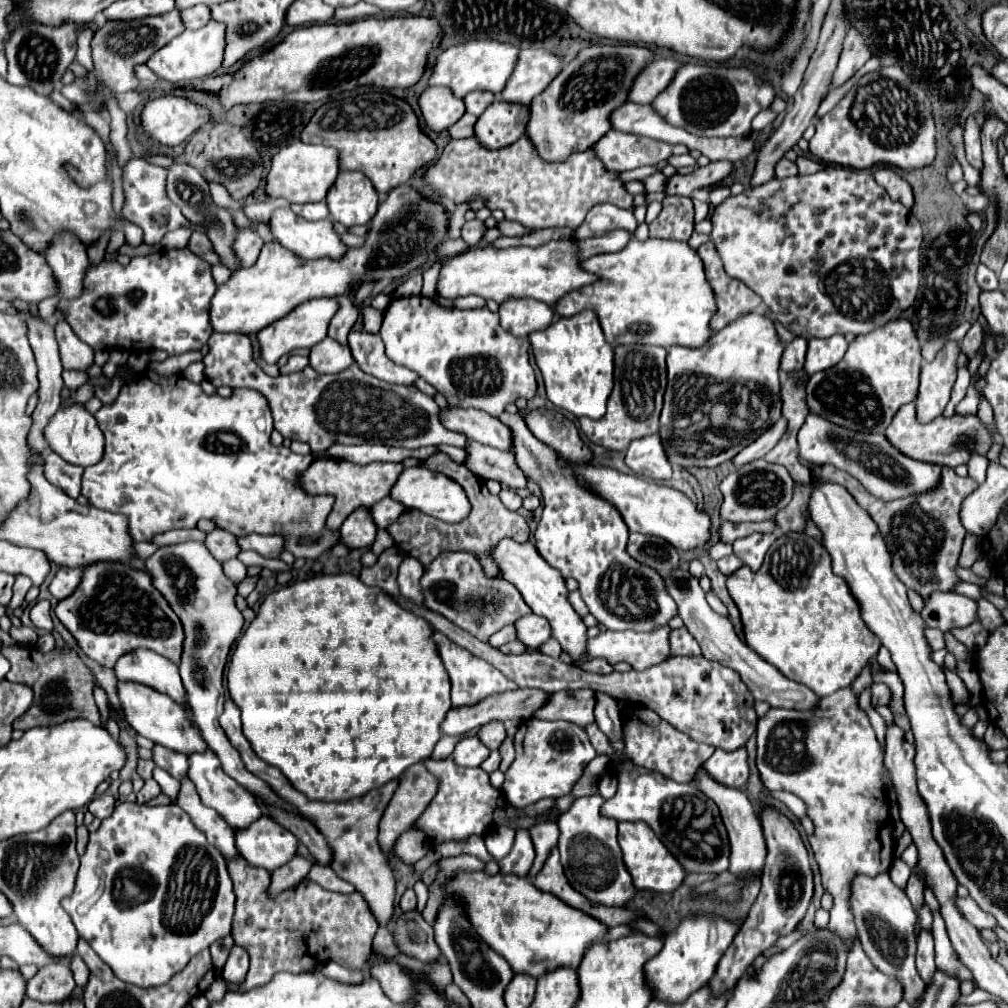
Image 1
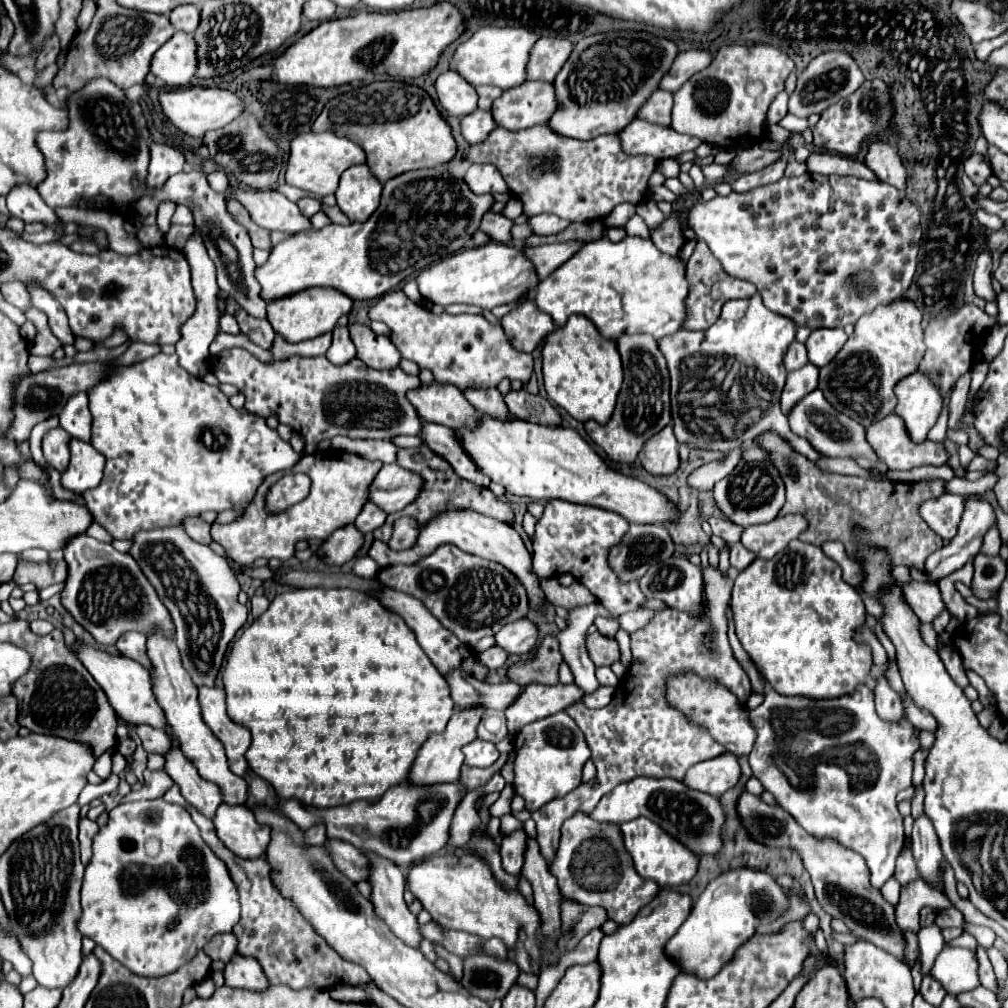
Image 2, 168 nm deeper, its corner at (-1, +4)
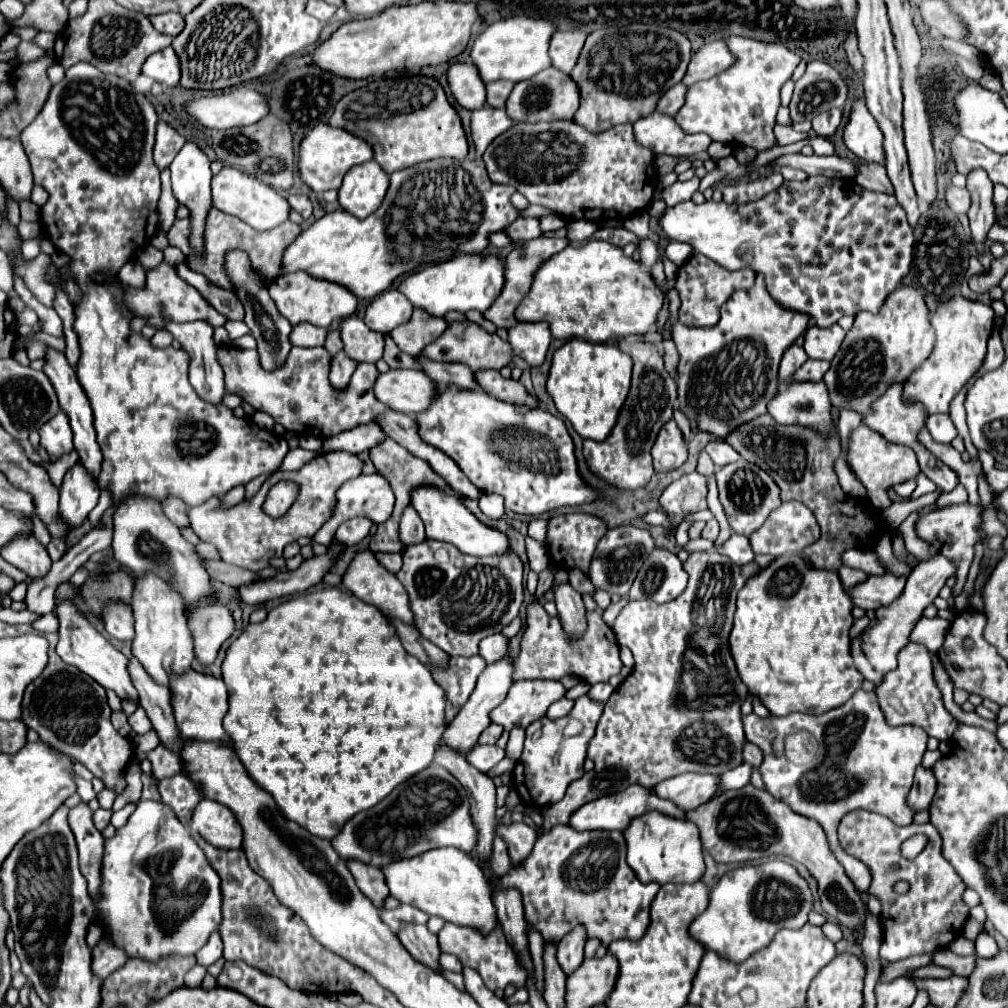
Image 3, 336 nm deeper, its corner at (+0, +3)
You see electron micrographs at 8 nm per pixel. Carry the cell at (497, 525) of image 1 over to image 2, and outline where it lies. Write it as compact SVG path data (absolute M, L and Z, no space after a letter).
M426 446L398 448L396 464L402 466L402 468L406 468L406 470L410 470L410 472L414 472L414 474L420 474L420 478L422 478L422 490L420 490L418 498L414 502L410 502L404 510L394 512L394 514L388 514L386 522L378 530L374 530L374 538L376 540L382 540L382 542L390 540L390 536L392 536L392 524L400 516L412 516L412 518L416 518L416 520L420 520L424 524L434 514L438 514L442 510L452 510L452 508L472 508L472 510L482 512L486 516L498 518L500 522L506 522L506 524L510 524L514 520L514 514L512 514L510 504L500 502L488 488L478 488L478 486L474 486L470 482L462 482L462 478L458 478L454 474L454 470L450 470L450 464L444 462L442 458L438 458L436 454L432 454L432 450L426 450Z

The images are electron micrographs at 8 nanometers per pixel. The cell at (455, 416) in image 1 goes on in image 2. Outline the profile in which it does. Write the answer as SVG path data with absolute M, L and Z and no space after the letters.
M422 384L414 390L406 392L408 402L414 406L418 416L426 422L436 422L448 428L458 428L458 424L474 424L478 412L470 402L466 402L464 394L454 384Z

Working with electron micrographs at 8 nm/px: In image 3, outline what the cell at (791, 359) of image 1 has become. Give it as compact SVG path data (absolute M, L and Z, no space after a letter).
M791 345L783 353L783 359L781 359L781 365L779 365L779 377L781 377L781 381L789 379L805 361L807 361L807 353L803 351L803 347Z

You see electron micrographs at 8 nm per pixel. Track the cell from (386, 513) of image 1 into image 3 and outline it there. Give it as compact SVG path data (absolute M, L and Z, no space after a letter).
M359 517L359 519L349 519L345 523L341 523L341 527L337 529L335 533L335 539L345 543L347 547L359 543L363 537L369 535L369 529L371 529L371 521L365 519L365 517Z

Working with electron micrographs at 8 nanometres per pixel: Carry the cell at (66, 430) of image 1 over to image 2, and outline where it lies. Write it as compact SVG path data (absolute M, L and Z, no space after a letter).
M76 438L70 442L70 456L70 464L62 472L60 484L76 496L82 496L86 490L92 490L100 484L104 460L102 454L92 448L92 444L78 442Z

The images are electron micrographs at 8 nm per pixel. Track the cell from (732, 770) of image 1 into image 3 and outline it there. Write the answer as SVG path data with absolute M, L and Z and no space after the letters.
M685 773L655 787L657 795L663 799L673 799L675 805L683 809L697 809L709 799L713 799L719 791L717 787L719 775L701 775L701 773Z

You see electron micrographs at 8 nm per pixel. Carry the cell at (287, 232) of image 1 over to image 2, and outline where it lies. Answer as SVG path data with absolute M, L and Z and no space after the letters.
M228 188L228 198L238 200L250 214L250 218L266 230L282 230L296 234L310 228L310 220L276 190L240 190Z

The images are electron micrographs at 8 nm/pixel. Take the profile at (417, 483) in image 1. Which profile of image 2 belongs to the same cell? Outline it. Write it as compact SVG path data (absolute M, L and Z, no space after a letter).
M384 464L368 488L368 502L376 504L386 514L408 506L422 488L418 474L402 470L398 464Z

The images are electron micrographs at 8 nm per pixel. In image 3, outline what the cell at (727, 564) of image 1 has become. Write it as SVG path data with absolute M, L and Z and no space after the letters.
M733 533L721 547L721 553L727 555L733 563L751 563L755 559L753 549L749 545L749 539L745 535L737 535Z

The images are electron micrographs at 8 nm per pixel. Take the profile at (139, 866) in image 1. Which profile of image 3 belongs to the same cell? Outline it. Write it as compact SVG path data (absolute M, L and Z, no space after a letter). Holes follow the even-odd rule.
M139 801L137 809L131 813L125 827L119 827L111 839L105 839L105 851L103 851L103 859L101 859L101 895L97 899L93 899L93 903L95 903L95 919L93 921L109 935L109 939L113 939L113 943L117 943L117 947L121 947L129 957L137 957L137 959L145 959L149 963L155 963L155 961L161 961L161 959L171 957L171 955L181 955L181 957L195 955L207 943L209 935L219 929L219 925L221 925L221 879L219 879L217 871L213 871L213 867L209 867L205 853L195 843L195 839L189 835L189 829L177 819L177 815L173 815L171 807L165 807L165 803L157 803L157 801ZM145 833L157 833L159 841L157 841L157 847L153 849L153 853L149 855L149 859L137 861L135 849Z

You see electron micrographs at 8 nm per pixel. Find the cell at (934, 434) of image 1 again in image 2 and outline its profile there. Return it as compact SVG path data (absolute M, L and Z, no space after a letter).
M896 414L886 416L866 428L866 442L888 470L910 470L916 466L942 466L948 460L944 444L922 442L914 444L906 438L906 428Z

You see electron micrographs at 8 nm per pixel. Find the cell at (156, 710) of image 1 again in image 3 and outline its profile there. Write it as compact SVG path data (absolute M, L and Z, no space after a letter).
M63 601L57 605L55 609L55 615L59 617L59 643L57 643L57 655L69 663L69 665L75 665L79 671L87 673L89 677L93 677L99 685L103 685L105 689L111 689L117 693L117 697L121 701L139 701L137 699L137 689L133 687L133 681L131 681L131 675L129 675L129 669L127 669L127 663L129 659L119 651L115 649L101 633L97 633L89 621L79 613L79 607L75 603L69 603L69 601Z

